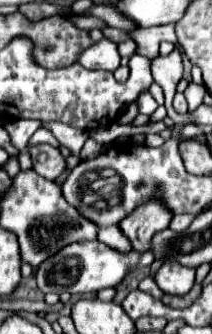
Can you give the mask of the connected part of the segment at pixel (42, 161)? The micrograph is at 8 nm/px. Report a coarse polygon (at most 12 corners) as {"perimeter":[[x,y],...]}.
{"perimeter":[[31,145],[33,169],[57,181],[65,157],[51,145]]}

